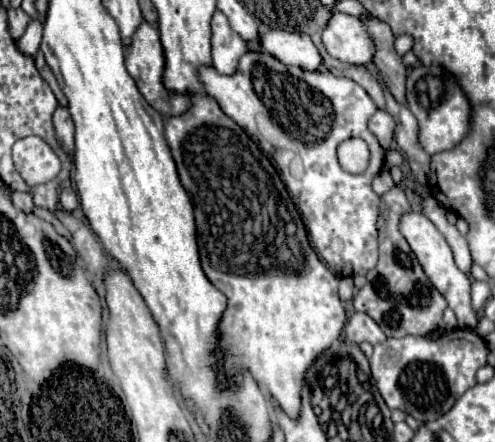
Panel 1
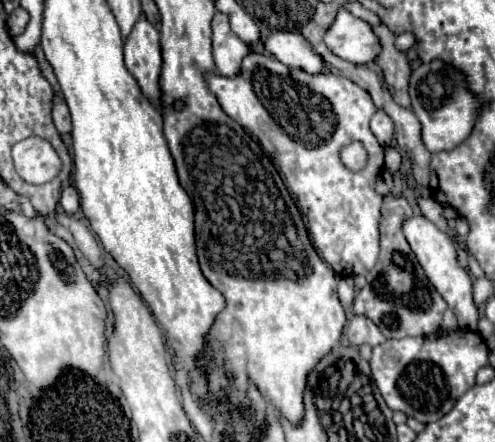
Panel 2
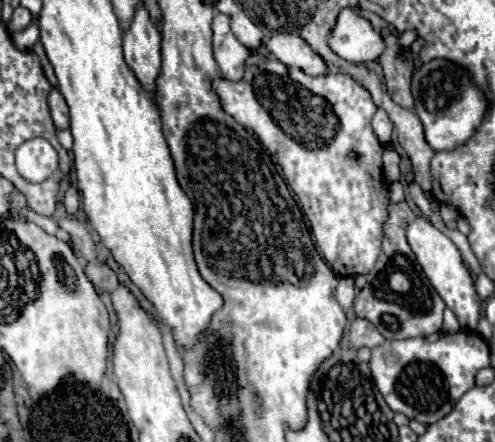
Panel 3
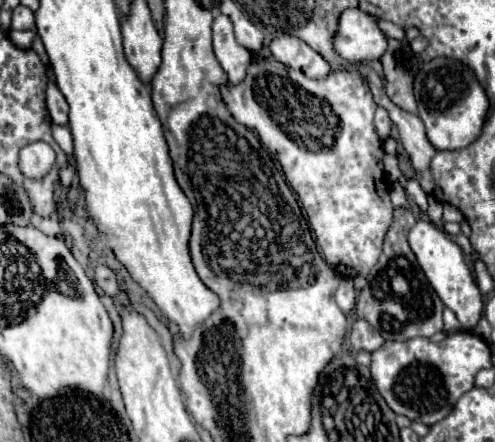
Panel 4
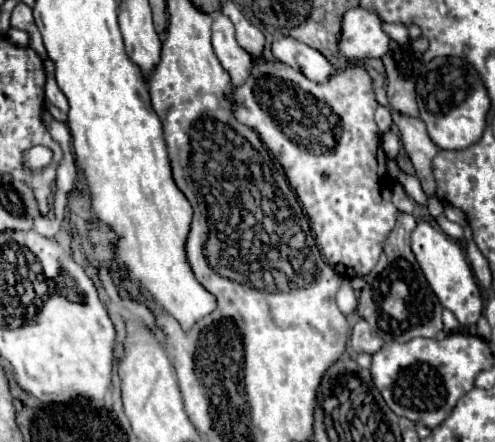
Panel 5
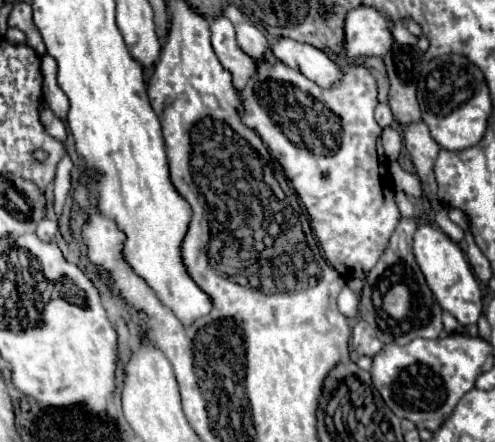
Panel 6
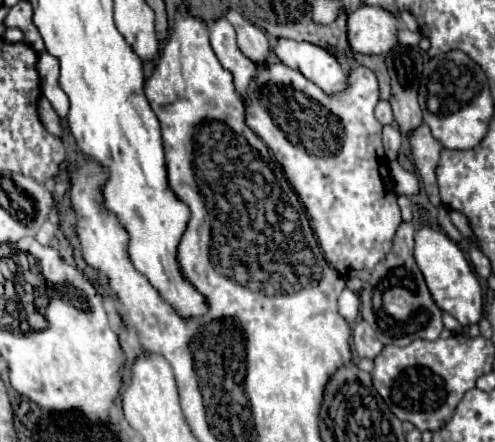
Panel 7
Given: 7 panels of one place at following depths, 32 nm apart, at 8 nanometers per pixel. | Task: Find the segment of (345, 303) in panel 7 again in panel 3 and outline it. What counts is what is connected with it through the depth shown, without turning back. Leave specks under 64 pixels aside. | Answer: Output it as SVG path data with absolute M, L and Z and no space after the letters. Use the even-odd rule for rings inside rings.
M342 278L340 280L340 284L338 284L338 288L336 288L336 298L338 298L338 302L340 302L340 306L346 310L346 308L350 308L352 306L352 302L354 302L354 278Z

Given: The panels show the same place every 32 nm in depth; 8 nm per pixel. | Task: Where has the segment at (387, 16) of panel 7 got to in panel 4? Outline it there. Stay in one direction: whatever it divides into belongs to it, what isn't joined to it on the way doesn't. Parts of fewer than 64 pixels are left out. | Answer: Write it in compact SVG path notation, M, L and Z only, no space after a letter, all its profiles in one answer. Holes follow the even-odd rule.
M344 10L332 38L334 50L348 62L378 60L386 50L386 36L362 10Z

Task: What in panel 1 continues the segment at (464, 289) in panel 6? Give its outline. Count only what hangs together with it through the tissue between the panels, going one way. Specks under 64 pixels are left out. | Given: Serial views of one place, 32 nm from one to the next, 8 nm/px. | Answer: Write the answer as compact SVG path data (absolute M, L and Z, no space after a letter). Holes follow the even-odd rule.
M406 212L402 214L400 218L400 224L398 224L402 236L406 238L406 242L410 244L412 252L416 254L420 266L424 268L426 276L430 278L430 282L434 284L434 288L448 300L448 306L456 312L456 318L458 318L458 326L460 328L476 328L478 320L476 320L476 314L470 306L470 280L464 272L458 270L458 266L454 264L454 256L452 256L452 248L448 246L448 242L444 240L444 236L438 232L438 228L422 214L422 212Z

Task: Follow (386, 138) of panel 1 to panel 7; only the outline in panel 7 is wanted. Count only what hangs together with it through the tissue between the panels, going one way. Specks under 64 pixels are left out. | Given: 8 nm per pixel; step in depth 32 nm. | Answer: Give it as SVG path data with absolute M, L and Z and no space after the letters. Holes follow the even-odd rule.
M386 100L378 102L378 106L376 106L376 120L378 120L382 126L386 126L386 124L392 124L392 122L394 122L392 108L390 108L390 104L388 104Z

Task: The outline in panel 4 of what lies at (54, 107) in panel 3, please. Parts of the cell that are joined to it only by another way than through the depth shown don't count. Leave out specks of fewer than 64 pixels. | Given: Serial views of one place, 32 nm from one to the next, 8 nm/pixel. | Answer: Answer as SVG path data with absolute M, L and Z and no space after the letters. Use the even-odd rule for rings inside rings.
M48 84L48 92L46 92L46 104L48 104L48 112L54 124L58 126L68 126L68 104L62 96L62 92L58 90L56 84Z

